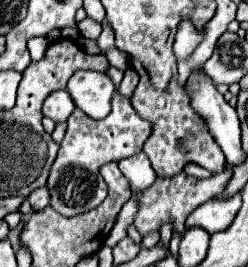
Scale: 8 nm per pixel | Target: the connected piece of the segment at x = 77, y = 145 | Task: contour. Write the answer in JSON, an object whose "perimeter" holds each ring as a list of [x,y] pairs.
{"perimeter":[[[115,93],[111,106],[111,113],[101,121],[87,117],[81,109],[75,109],[67,119],[69,127],[47,179],[47,189],[51,195],[49,205],[65,217],[95,209],[107,197],[107,185],[99,173],[101,165],[139,153],[151,135],[151,123],[135,113],[127,97]]]}

